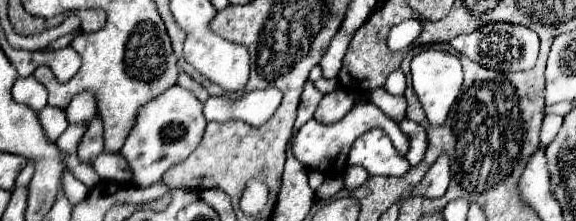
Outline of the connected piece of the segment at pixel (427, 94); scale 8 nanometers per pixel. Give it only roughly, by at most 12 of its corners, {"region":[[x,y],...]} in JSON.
{"region":[[421,51],[413,89],[431,125],[445,123],[463,71],[453,53]]}

